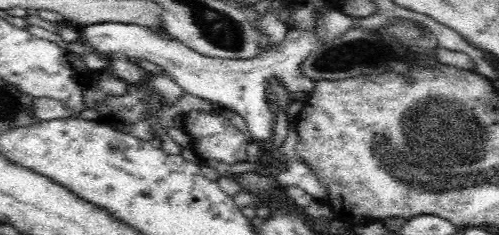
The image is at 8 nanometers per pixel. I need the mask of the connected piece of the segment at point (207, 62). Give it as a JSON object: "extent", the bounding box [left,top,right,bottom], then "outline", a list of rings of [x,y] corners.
{"extent":[78,23,322,141],"outline":[[[94,23],[83,27],[78,41],[98,54],[111,57],[122,55],[129,59],[147,59],[160,65],[184,92],[213,101],[219,109],[232,109],[244,121],[256,141],[271,141],[275,127],[274,108],[268,94],[267,84],[277,77],[293,100],[306,102],[316,81],[301,74],[301,63],[305,57],[320,49],[322,40],[314,30],[288,29],[283,42],[275,48],[268,47],[260,55],[250,59],[222,59],[208,57],[190,49],[178,40],[165,39],[151,28],[128,23]]]}

